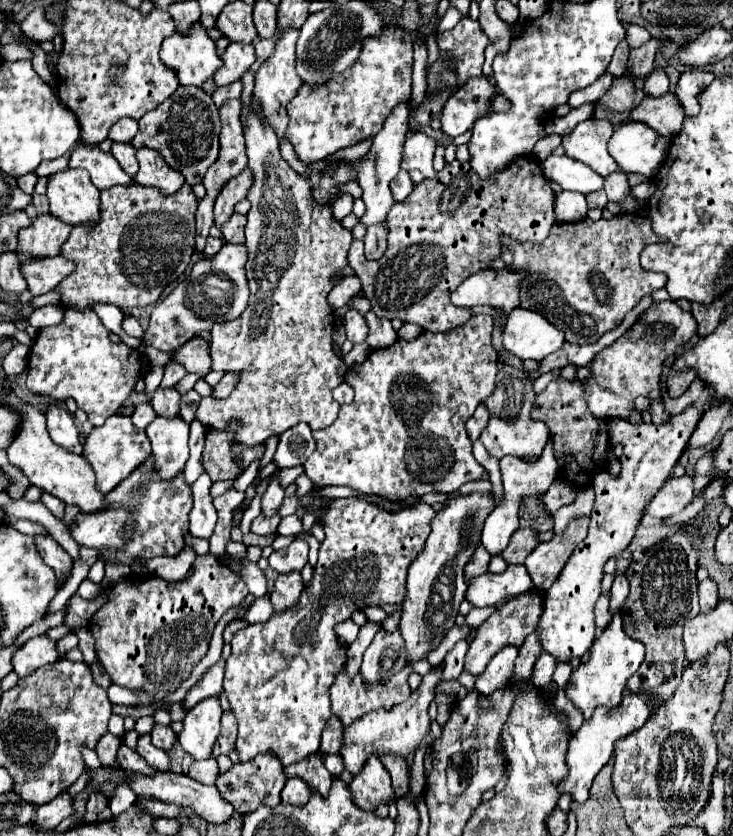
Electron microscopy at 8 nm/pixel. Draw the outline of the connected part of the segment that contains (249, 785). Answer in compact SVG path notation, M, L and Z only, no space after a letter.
M254 756L254 760L248 760L246 764L234 764L228 772L220 774L216 780L216 788L226 798L238 814L254 812L260 806L278 806L280 804L280 792L286 784L286 776L282 776L284 768L282 762L276 756Z

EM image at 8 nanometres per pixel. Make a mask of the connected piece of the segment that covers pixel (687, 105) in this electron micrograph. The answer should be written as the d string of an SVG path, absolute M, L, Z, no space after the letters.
M686 70L676 86L676 94L686 110L688 116L696 116L698 114L698 94L702 88L706 88L710 82L714 80L712 72L706 70Z

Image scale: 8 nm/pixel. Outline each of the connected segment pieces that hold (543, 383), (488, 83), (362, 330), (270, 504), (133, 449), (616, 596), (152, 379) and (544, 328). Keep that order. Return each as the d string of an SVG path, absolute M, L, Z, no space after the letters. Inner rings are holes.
M554 369L553 371L550 371L542 376L540 376L537 380L534 381L534 391L536 393L540 393L542 390L544 390L548 384L556 379L561 373L561 369Z
M480 76L468 80L448 102L442 110L442 132L450 138L468 132L478 118L490 114L490 104L496 94L494 82L488 76Z
M348 310L348 314L344 316L344 326L346 326L346 336L352 344L362 344L366 340L366 336L368 336L366 320L358 312Z
M272 480L268 484L268 490L262 496L262 514L264 516L278 514L278 508L282 506L282 500L284 500L284 490L278 486L278 480Z
M114 414L102 426L92 430L92 434L84 442L84 452L82 452L82 456L86 456L86 460L94 468L98 490L102 494L108 494L114 486L118 486L140 462L148 458L148 454L150 454L150 440L146 438L146 434L138 432L132 426L130 418L124 418L118 414Z
M616 574L610 590L610 614L616 614L628 596L628 580L624 574Z
M151 366L147 374L144 375L145 391L144 394L147 396L149 403L153 397L154 392L160 386L164 375L164 367L161 366Z
M514 308L508 314L508 324L502 334L504 348L516 354L520 360L544 360L564 344L562 330L554 328L544 316L532 310Z

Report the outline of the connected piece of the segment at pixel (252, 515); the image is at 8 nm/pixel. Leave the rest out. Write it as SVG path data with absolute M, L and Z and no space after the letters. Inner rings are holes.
M255 496L250 506L244 511L243 518L240 524L240 529L245 535L250 533L250 526L252 521L261 514L261 496Z

